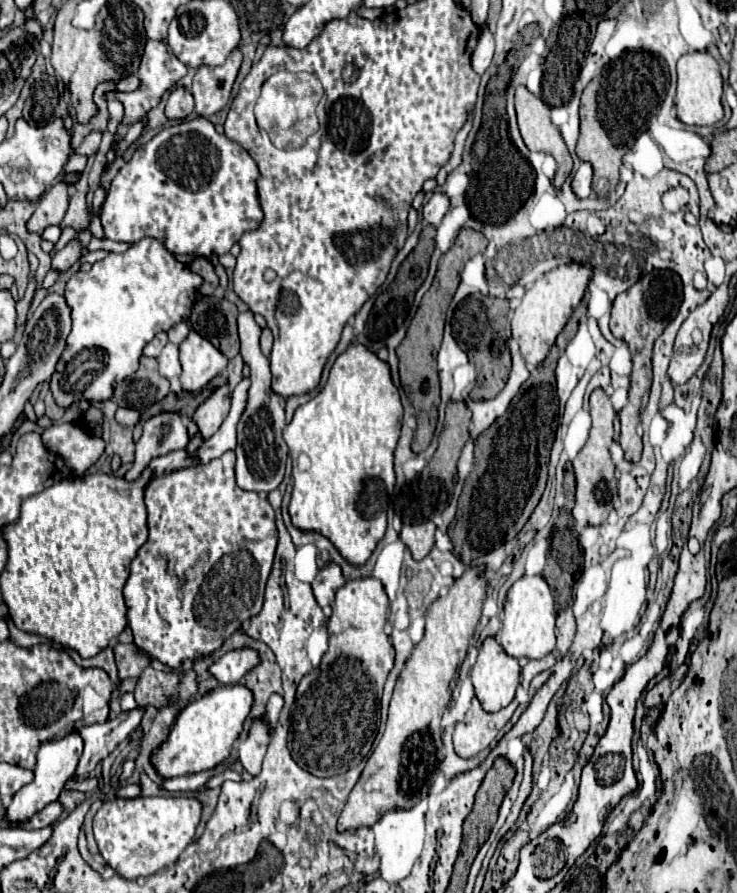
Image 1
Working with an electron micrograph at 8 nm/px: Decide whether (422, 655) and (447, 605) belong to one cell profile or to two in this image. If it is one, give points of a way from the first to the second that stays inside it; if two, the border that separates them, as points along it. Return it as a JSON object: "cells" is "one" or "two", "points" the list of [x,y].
{"cells":"one","points":[[439,631]]}

